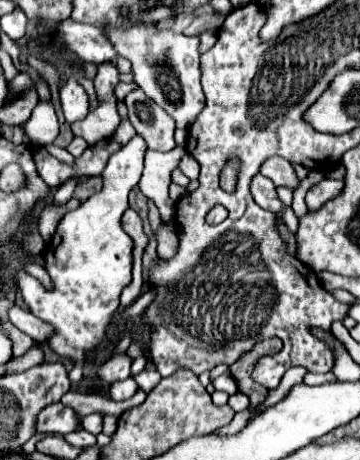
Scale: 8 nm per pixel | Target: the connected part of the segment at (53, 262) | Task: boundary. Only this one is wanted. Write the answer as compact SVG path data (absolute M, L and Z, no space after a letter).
M134 136L126 146L122 146L118 152L114 152L110 156L106 167L102 172L104 176L104 188L98 194L92 194L86 202L82 202L76 210L68 212L62 216L62 220L56 226L56 232L50 240L50 244L46 246L46 270L54 282L54 290L44 290L44 286L30 274L26 272L18 272L16 280L20 286L20 292L24 296L24 302L30 306L30 312L34 312L38 318L50 322L52 326L56 326L58 334L54 338L50 338L50 346L66 358L72 358L76 362L74 370L68 373L72 384L78 384L83 378L84 354L94 348L102 338L104 338L104 330L110 322L110 318L114 316L114 312L120 306L120 294L122 290L132 282L132 248L134 242L132 238L122 230L120 226L120 218L124 214L124 210L128 208L128 194L132 190L134 184L138 184L142 170L144 170L144 154L146 154L148 146L144 142L142 136Z

